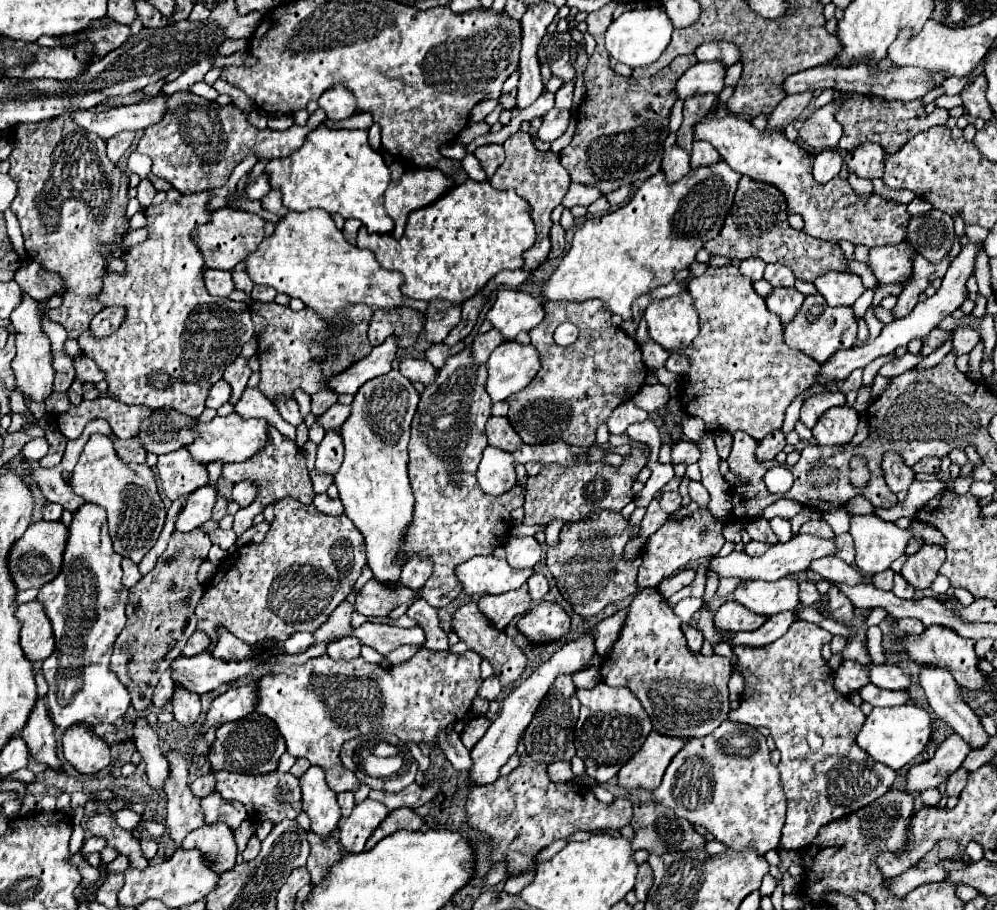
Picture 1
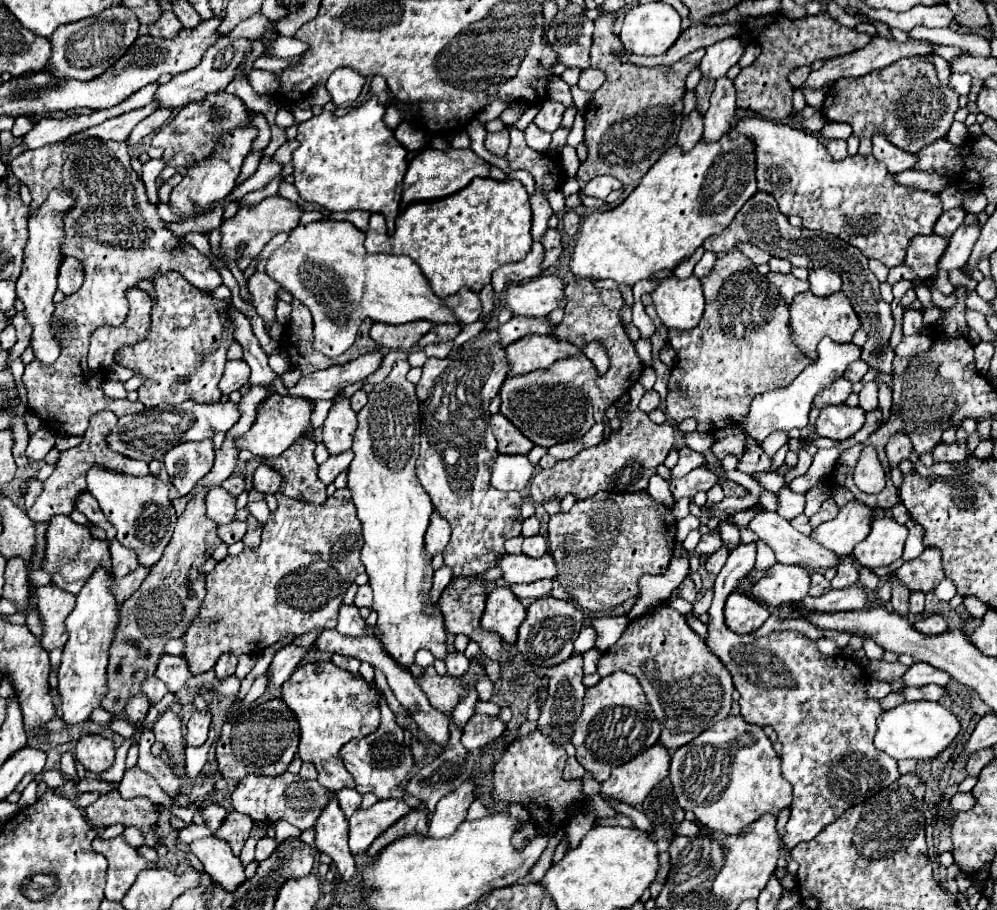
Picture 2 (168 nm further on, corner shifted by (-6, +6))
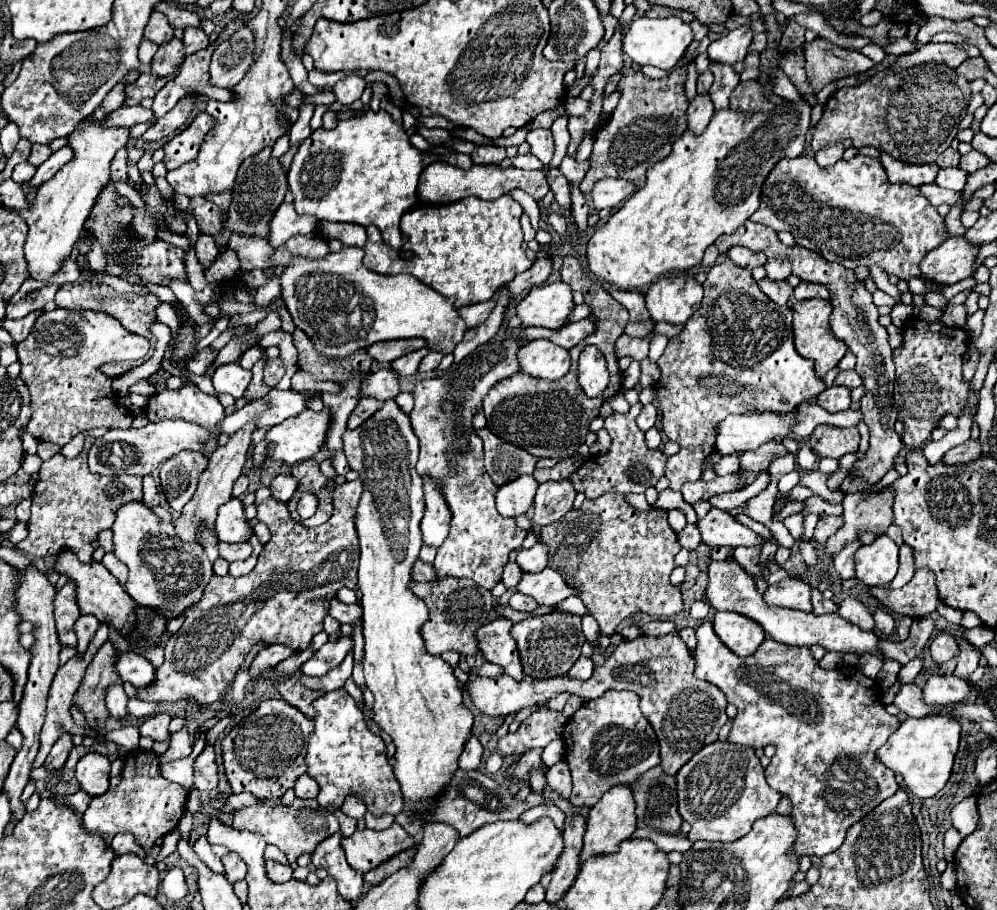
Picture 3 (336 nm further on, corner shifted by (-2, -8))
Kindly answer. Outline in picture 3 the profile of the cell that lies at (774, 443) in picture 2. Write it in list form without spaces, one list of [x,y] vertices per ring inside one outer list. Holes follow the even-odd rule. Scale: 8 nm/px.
[[[764,470],[758,474],[758,480],[738,492],[730,492],[730,494],[718,494],[718,496],[712,496],[710,498],[710,504],[716,506],[716,508],[722,508],[722,510],[732,510],[732,508],[738,508],[742,506],[746,500],[758,496],[770,482],[770,474]]]

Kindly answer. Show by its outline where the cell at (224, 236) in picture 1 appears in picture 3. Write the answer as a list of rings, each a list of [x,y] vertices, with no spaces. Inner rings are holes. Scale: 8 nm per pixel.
[[[282,204],[272,222],[270,222],[270,246],[278,248],[280,244],[284,244],[288,238],[296,236],[296,234],[310,234],[316,228],[316,218],[312,216],[298,216],[294,210],[294,204]]]

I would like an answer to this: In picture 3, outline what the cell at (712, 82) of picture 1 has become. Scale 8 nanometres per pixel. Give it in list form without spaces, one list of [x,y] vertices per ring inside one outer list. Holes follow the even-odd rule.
[[[740,26],[736,30],[730,30],[722,38],[714,40],[708,46],[708,54],[712,62],[722,62],[722,64],[736,64],[742,62],[748,54],[748,46],[752,44],[754,32],[750,26]]]

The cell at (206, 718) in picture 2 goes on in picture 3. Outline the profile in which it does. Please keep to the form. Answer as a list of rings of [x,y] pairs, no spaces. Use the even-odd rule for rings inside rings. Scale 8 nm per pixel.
[[[208,746],[194,764],[194,790],[214,790],[218,786],[218,766],[214,748]]]

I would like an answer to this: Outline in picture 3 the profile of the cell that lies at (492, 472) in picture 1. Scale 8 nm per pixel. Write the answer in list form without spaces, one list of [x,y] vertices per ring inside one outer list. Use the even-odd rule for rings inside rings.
[[[522,476],[514,482],[508,482],[498,488],[496,494],[496,508],[504,518],[516,518],[520,514],[526,514],[534,494],[536,494],[538,482],[534,476]]]

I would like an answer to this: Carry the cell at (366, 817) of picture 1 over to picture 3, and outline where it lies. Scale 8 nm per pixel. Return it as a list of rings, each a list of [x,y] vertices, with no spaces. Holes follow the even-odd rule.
[[[396,822],[382,832],[366,828],[366,830],[356,830],[356,834],[348,838],[342,838],[342,848],[346,852],[348,864],[358,872],[368,872],[384,864],[384,860],[412,846],[414,838]]]

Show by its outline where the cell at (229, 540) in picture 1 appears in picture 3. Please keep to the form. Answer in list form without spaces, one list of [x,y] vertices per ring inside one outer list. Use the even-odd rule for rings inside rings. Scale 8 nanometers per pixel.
[[[220,542],[218,548],[220,548],[220,556],[224,560],[228,560],[228,562],[246,560],[252,554],[252,546],[248,542],[242,542],[242,544],[226,544],[226,542]]]

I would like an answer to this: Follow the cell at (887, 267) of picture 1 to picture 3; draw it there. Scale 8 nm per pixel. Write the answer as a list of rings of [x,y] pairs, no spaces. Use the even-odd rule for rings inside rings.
[[[964,236],[948,238],[936,250],[926,254],[926,258],[920,262],[920,270],[934,282],[956,284],[964,278],[974,276],[978,270],[978,250],[980,246],[968,242]]]

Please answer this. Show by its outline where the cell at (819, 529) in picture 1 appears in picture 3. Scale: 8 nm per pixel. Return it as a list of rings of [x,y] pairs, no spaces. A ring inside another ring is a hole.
[[[822,516],[816,524],[816,530],[814,530],[814,540],[824,544],[832,534],[836,534],[836,530],[840,530],[844,518],[840,516]]]

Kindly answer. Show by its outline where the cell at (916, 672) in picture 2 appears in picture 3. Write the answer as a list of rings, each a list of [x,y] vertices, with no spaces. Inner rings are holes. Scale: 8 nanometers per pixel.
[[[944,674],[944,676],[930,676],[922,694],[924,694],[924,702],[932,704],[932,706],[942,706],[942,704],[956,704],[968,698],[968,694],[972,692],[972,686],[968,680],[956,678],[952,674]]]

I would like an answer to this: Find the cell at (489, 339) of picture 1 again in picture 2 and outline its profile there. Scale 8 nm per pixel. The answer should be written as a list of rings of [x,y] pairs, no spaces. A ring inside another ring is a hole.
[[[512,316],[506,324],[498,326],[500,344],[512,344],[524,336],[530,334],[548,334],[552,326],[546,322],[546,318],[524,318],[524,316]]]

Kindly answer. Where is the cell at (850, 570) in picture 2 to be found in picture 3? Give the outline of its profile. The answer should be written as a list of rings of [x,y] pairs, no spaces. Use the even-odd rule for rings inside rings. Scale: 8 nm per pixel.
[[[860,540],[850,542],[848,546],[844,546],[844,550],[840,550],[840,554],[836,554],[834,558],[834,568],[840,574],[842,580],[854,578],[854,552],[860,548]]]

